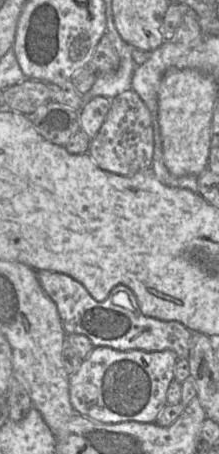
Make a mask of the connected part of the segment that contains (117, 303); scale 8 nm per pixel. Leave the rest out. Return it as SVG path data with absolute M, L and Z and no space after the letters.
M48 270L36 271L38 281L45 293L55 302L63 328L67 334L86 336L94 347L106 346L118 351L142 350L146 352L172 350L178 358L188 358L192 332L178 321L163 321L142 314L134 293L125 285L112 289L105 301L96 301L86 288L71 276Z

